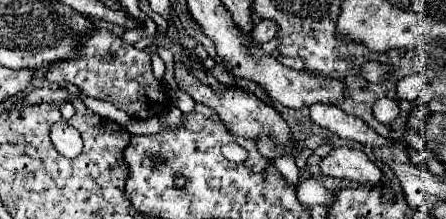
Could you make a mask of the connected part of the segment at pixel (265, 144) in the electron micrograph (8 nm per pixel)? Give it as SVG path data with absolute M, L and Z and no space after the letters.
M259 138L257 140L257 148L261 150L261 154L265 154L271 160L275 160L279 156L279 152L275 150L275 142L271 138Z

